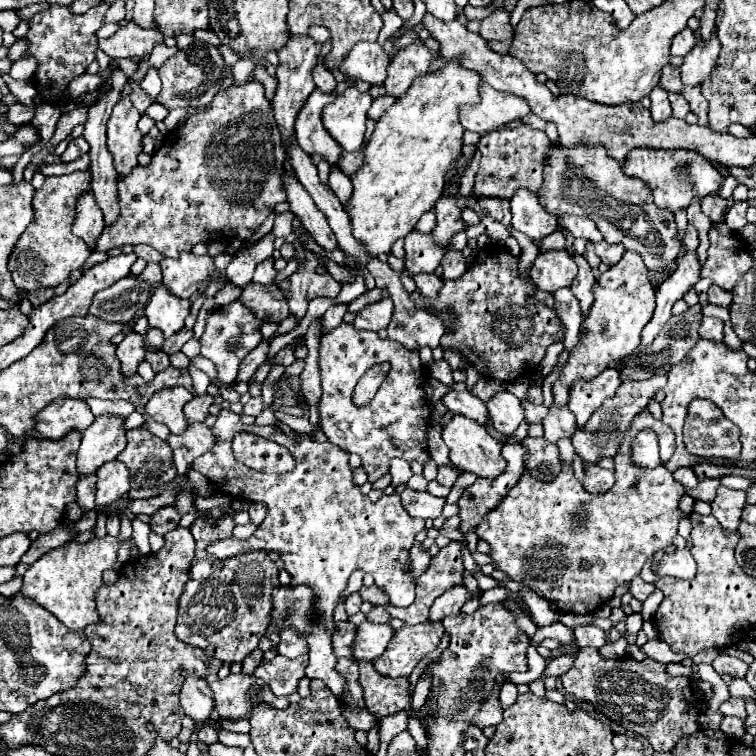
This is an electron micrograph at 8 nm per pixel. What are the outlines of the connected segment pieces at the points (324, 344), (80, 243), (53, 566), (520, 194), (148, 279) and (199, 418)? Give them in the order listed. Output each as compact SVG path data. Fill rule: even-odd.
M342 322L320 338L320 376L322 396L318 402L320 428L332 444L344 452L356 452L362 458L362 466L368 472L368 480L374 482L388 474L392 458L404 458L408 462L426 462L426 428L430 422L430 404L426 400L423 384L427 373L420 364L418 352L406 350L396 340L382 340L376 332L358 330L354 324ZM390 362L392 368L380 384L376 396L364 408L354 408L352 390L356 382L374 366Z
M72 172L68 176L48 176L44 186L36 190L36 196L32 200L34 220L26 228L24 236L20 236L8 258L8 270L12 272L12 280L18 288L28 292L36 292L40 288L54 288L88 260L90 248L84 244L84 240L72 234L76 198L86 192L88 186L88 172Z
M112 536L94 538L84 544L66 542L64 546L44 554L28 568L28 572L24 574L22 592L34 598L42 608L52 612L70 630L82 630L88 624L98 624L100 614L96 612L94 596L102 586L102 574L114 568L118 548L120 548L120 542Z
M518 190L510 200L512 208L512 228L526 234L532 240L542 240L544 236L558 230L558 218L540 208L538 196L528 190Z
M157 262L147 263L146 269L142 272L142 274L135 277L141 282L145 282L146 285L154 286L162 280L160 264Z
M204 394L204 396L194 396L186 406L184 406L184 414L186 414L186 420L190 424L194 422L204 422L206 416L210 414L208 408L212 406L214 398L210 394Z

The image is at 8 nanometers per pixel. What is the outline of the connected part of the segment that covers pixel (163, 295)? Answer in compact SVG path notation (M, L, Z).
M160 286L154 290L144 314L150 326L156 326L164 332L164 336L172 336L174 332L184 328L184 320L190 314L192 302L180 296L172 296L168 288Z

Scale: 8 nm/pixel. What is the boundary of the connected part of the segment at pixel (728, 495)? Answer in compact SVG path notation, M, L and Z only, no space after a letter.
M720 486L716 498L712 500L712 514L718 518L722 528L736 530L740 524L740 512L744 504L746 504L744 490L730 490L726 486Z

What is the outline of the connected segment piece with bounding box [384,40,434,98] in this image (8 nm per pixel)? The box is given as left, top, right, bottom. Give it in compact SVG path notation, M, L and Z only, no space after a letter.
M416 40L406 50L400 50L388 66L388 78L384 80L386 94L400 98L404 92L408 92L416 76L428 72L428 66L432 62L434 62L434 54L426 48L422 40Z

